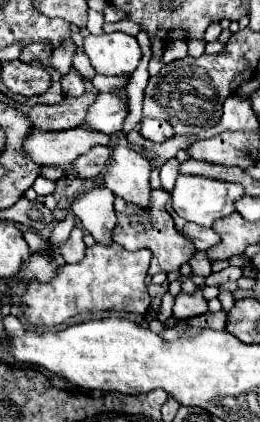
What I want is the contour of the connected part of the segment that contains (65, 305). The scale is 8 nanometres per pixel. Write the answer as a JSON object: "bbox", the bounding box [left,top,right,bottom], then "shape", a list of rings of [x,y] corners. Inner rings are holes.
{"bbox":[23,242,151,327],"shape":[[[113,242],[110,246],[95,243],[85,251],[85,259],[79,263],[65,263],[57,275],[53,277],[51,283],[29,283],[27,291],[23,295],[23,303],[27,305],[25,309],[25,319],[31,325],[45,325],[53,327],[69,317],[83,313],[83,311],[127,311],[127,313],[147,313],[149,309],[149,293],[145,285],[147,269],[151,261],[151,251],[149,249],[139,249],[139,251],[127,251],[118,248],[118,244]]]}

